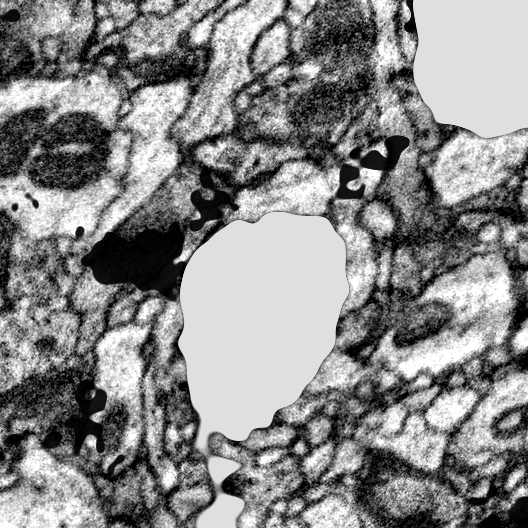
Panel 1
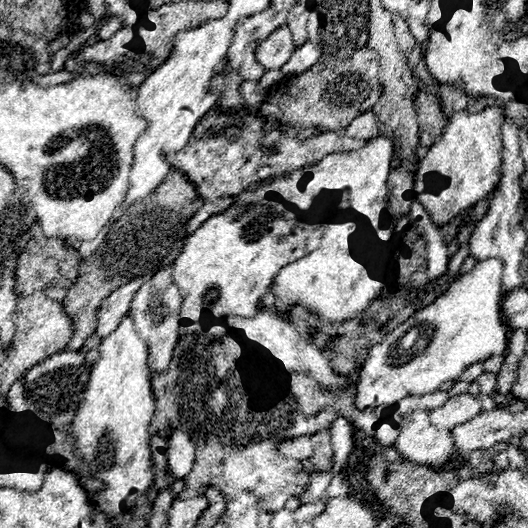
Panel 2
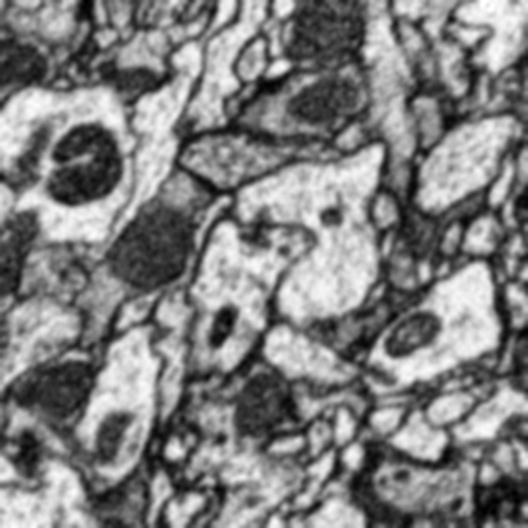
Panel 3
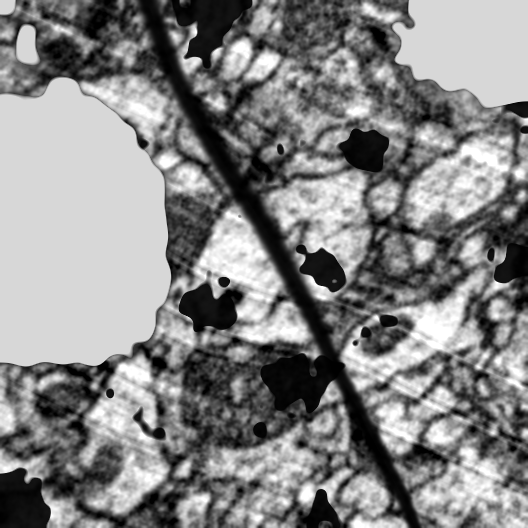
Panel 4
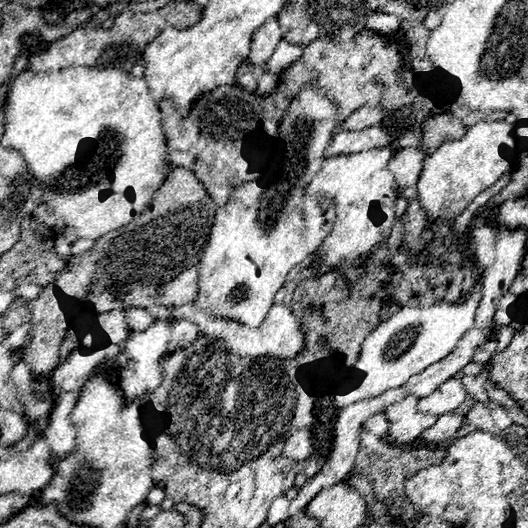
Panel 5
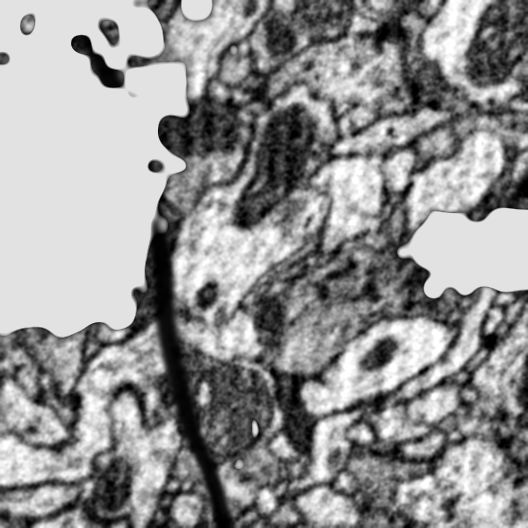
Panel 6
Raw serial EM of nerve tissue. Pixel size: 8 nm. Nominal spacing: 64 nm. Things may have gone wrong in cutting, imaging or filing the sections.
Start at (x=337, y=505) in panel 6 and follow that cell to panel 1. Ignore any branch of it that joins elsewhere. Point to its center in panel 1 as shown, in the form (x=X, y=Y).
(x=339, y=515)

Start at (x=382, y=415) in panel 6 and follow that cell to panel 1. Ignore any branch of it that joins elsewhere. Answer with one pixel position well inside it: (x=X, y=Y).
(x=427, y=451)

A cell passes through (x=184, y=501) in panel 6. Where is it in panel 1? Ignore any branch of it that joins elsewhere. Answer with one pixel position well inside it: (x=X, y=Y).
(x=182, y=502)

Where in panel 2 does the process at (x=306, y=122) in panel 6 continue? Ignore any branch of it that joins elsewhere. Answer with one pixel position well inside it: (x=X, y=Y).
(x=227, y=260)

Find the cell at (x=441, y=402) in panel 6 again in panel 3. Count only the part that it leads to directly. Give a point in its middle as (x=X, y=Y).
(x=448, y=409)

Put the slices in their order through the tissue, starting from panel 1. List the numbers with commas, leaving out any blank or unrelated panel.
1, 3, 2, 4, 5, 6

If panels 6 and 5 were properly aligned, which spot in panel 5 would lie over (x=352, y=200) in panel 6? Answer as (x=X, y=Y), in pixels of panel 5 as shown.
(x=361, y=193)

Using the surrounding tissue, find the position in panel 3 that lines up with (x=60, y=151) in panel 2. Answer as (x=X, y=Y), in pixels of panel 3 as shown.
(x=69, y=157)

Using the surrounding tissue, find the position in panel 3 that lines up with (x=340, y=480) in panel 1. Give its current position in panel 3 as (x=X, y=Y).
(x=343, y=482)

